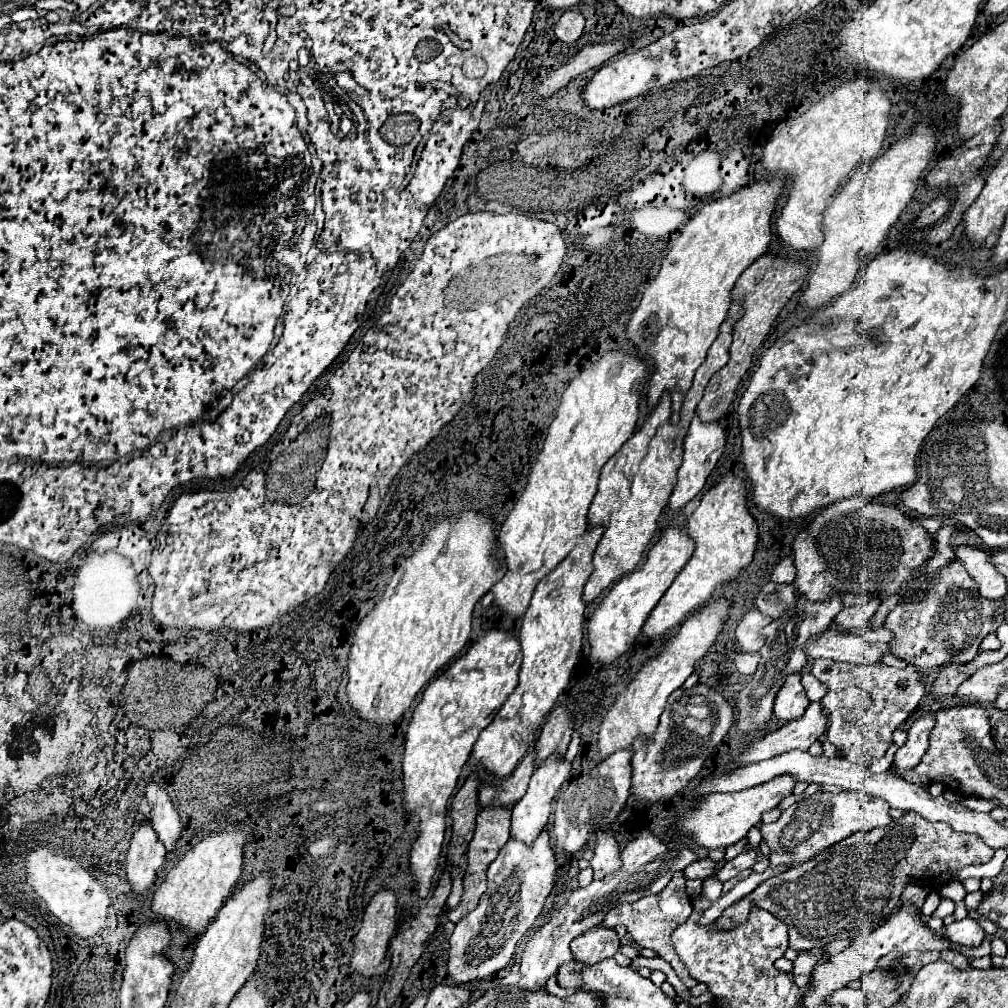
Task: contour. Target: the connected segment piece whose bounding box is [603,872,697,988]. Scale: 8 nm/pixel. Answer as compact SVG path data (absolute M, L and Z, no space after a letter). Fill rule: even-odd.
M675 872L673 880L655 896L645 896L633 904L617 904L615 908L611 908L603 920L603 926L605 928L615 928L617 924L623 924L627 928L627 934L631 936L631 940L635 940L641 948L655 948L655 952L659 952L661 958L665 958L667 962L671 962L673 970L677 972L677 976L681 978L681 982L687 986L687 988L693 988L697 986L697 982L689 976L687 968L683 966L683 962L679 960L679 956L675 954L673 950L673 944L671 944L671 932L673 928L683 922L691 910L693 910L693 900L691 896L687 894L687 888L685 888L685 876L683 872Z

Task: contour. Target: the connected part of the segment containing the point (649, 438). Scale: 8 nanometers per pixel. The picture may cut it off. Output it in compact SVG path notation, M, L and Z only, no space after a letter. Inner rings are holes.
M733 304L729 308L727 320L721 324L721 334L713 342L713 346L707 352L705 362L697 368L693 386L689 388L683 408L681 408L681 420L679 424L669 424L671 416L671 404L669 396L665 394L659 402L659 406L649 414L647 422L641 430L637 430L623 448L609 458L609 462L603 466L599 476L599 490L589 506L587 524L589 528L603 528L603 536L595 548L593 564L595 570L589 576L585 590L583 590L583 602L589 604L597 596L605 592L613 582L623 578L625 574L633 572L639 564L643 552L647 550L655 530L657 530L657 518L661 516L667 498L671 496L677 480L677 468L681 464L683 456L683 438L687 434L687 428L691 424L691 418L695 414L695 408L699 400L703 398L703 390L711 376L723 368L723 364L729 360L729 344L731 344L731 324L741 316L741 308Z

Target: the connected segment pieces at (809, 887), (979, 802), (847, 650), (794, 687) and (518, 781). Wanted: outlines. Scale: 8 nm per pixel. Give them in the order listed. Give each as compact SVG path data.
M907 812L905 816L889 822L883 828L855 832L849 838L823 850L809 862L793 866L779 876L773 876L761 882L747 898L727 908L717 920L717 926L731 928L735 924L745 922L749 912L749 902L753 900L759 908L773 912L781 922L785 922L785 926L789 928L789 948L797 952L823 948L825 944L841 938L853 940L857 934L873 932L873 928L879 928L881 924L885 924L885 918L889 918L893 912L897 912L897 908L901 908L899 896L905 886L919 884L933 892L939 886L953 880L953 876L957 876L957 872L961 872L965 866L989 862L993 858L993 852L995 852L993 848L989 848L981 838L969 832L957 832L943 822L927 822L915 812Z
M961 798L959 802L963 802L969 810L977 810L977 812L989 812L999 804L997 800L983 800L983 798Z
M827 630L807 644L809 658L831 658L853 664L881 664L881 658L889 654L887 644L871 644L857 634L841 634Z
M801 674L787 676L785 684L781 686L777 698L775 698L775 716L781 722L799 720L803 712L809 706L809 698L805 696L805 690L801 686Z
M529 750L505 780L501 780L495 786L481 788L481 792L479 792L479 808L485 808L485 806L509 808L511 804L519 802L525 796L529 778L531 778L531 774L535 770L533 768L533 758L535 758L535 754L533 754L533 750Z

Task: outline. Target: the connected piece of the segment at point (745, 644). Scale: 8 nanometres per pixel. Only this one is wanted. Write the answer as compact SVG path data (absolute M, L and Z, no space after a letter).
M751 610L751 612L745 614L745 618L741 620L741 624L737 626L737 632L735 632L735 634L737 634L737 640L739 640L741 648L743 648L743 652L755 654L755 652L761 650L761 646L763 646L763 642L765 642L761 630L763 630L767 624L769 624L769 622L765 622L763 616L761 616L757 610Z

